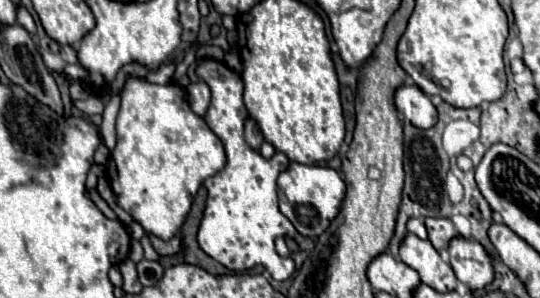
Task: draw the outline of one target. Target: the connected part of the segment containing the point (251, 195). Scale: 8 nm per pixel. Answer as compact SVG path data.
M214 58L196 60L196 66L198 78L204 80L212 92L212 102L204 116L204 122L222 140L228 158L226 166L204 182L208 200L198 230L198 244L208 256L224 264L228 270L240 272L262 264L274 280L288 280L294 272L294 260L278 256L274 240L278 236L292 236L302 250L308 252L314 248L314 240L300 236L290 220L278 210L276 180L278 174L288 168L290 160L282 152L276 152L270 160L266 160L246 144L244 122L248 118L248 112L242 102L244 84L240 74L228 68L226 62Z

